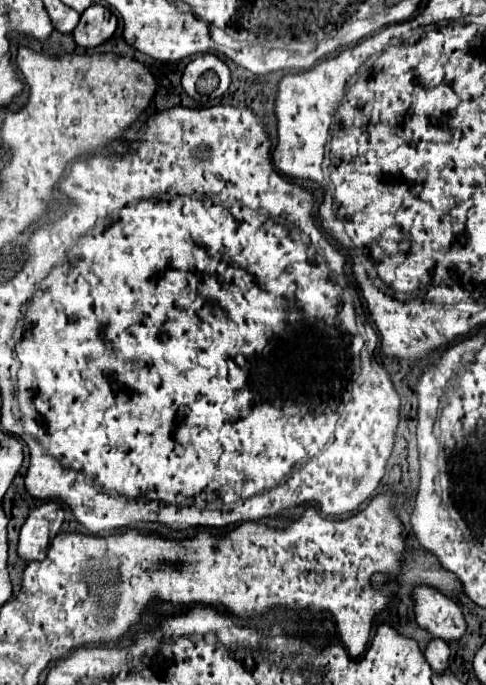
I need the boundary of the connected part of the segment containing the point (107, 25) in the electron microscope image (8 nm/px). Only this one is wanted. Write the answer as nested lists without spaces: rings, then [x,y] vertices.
[[[91,5],[81,13],[81,21],[73,31],[77,45],[99,47],[113,37],[117,29],[115,13],[105,5]]]

